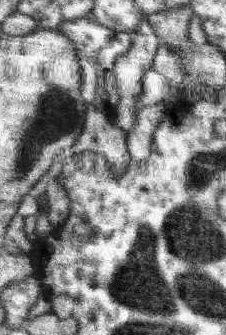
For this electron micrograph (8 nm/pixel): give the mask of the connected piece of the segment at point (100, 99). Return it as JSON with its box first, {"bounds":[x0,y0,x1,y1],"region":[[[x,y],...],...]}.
{"bounds":[56,16,132,113],"region":[[[85,16],[66,20],[56,30],[68,36],[76,46],[82,72],[81,98],[90,106],[110,113],[113,106],[120,102],[114,77],[114,62],[132,45],[130,36],[125,32],[107,28],[96,21],[91,22]]]}

